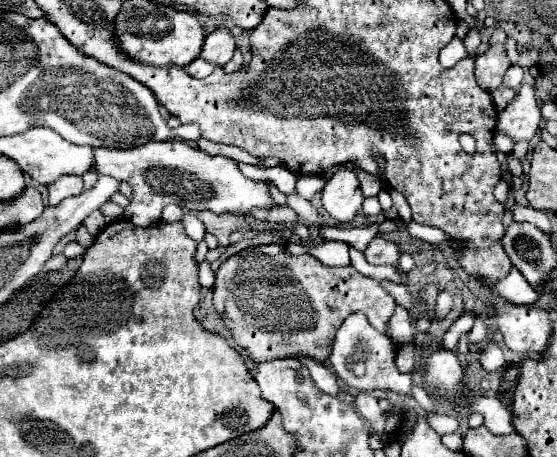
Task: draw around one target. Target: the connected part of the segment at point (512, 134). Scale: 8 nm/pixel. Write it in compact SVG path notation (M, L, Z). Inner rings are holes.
M523 84L511 104L498 113L496 132L507 134L513 142L533 140L539 130L541 110L535 98L535 88Z

